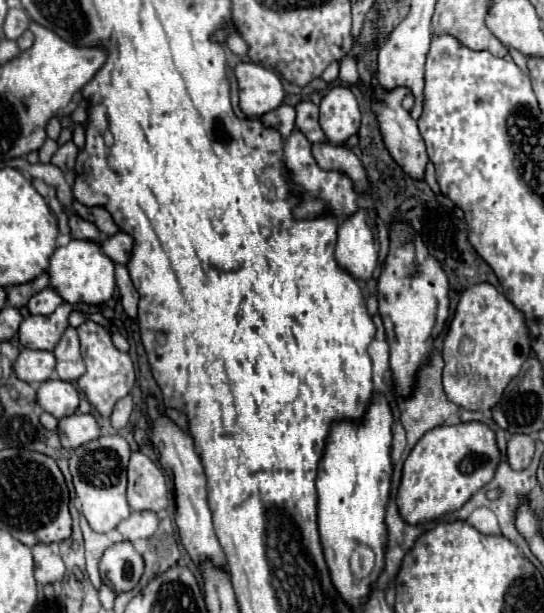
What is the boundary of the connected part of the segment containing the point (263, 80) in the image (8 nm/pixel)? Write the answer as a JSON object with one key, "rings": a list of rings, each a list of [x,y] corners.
{"rings":[[[241,62],[233,68],[233,74],[239,88],[239,106],[249,118],[259,118],[283,104],[285,90],[277,72],[255,62]]]}

